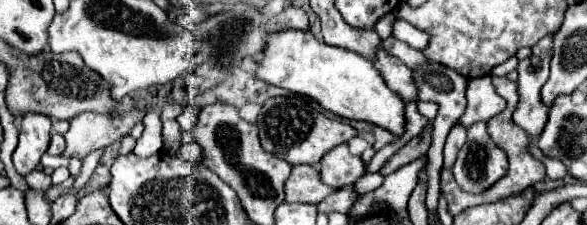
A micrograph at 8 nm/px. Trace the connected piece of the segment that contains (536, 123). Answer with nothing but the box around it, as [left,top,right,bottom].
[513,36,551,140]

